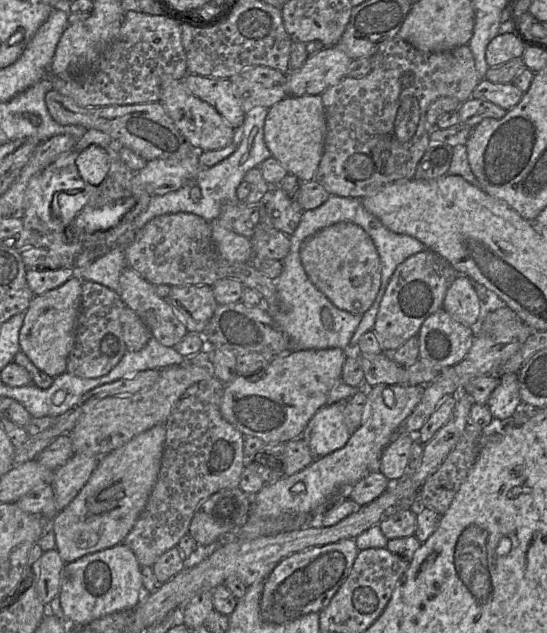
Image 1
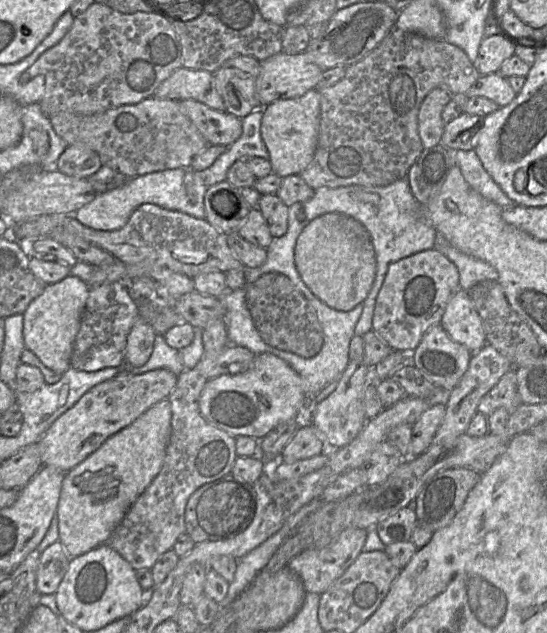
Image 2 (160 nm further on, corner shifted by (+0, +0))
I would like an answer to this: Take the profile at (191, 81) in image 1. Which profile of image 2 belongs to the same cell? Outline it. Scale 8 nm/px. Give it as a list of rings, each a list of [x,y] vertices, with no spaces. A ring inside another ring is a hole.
[[[181,67],[175,70],[155,90],[153,97],[176,101],[192,99],[217,111],[226,111],[218,93],[214,75],[204,70]]]

